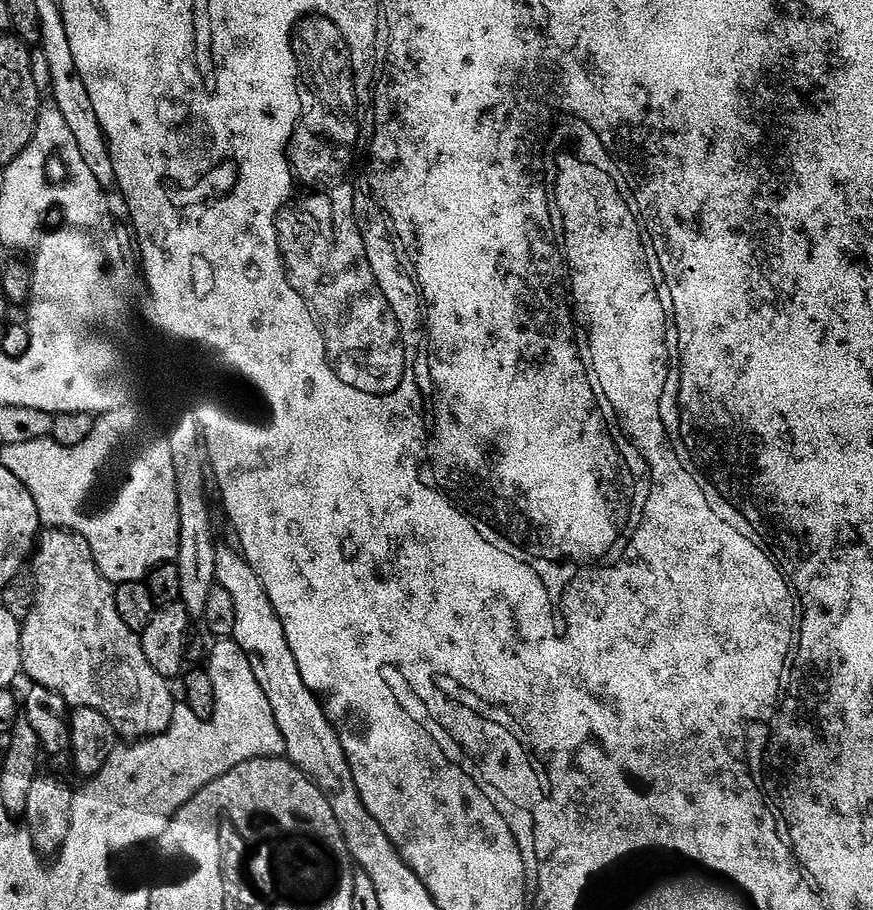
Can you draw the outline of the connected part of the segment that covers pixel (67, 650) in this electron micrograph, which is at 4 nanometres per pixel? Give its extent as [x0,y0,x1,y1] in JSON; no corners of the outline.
[20,531,178,741]

